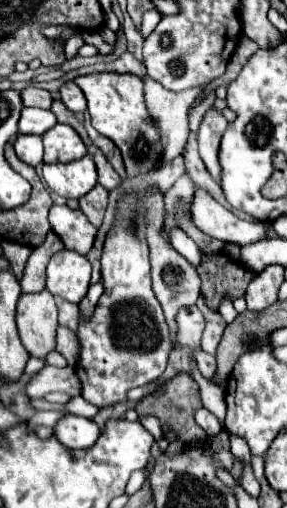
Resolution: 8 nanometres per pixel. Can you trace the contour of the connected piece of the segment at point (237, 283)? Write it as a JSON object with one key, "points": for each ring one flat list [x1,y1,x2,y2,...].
{"points":[[227,253,205,255,203,261,195,267,201,277,201,297,209,309,217,311,223,299,245,297,249,281,255,277,253,269,247,269,243,263,231,259]]}

